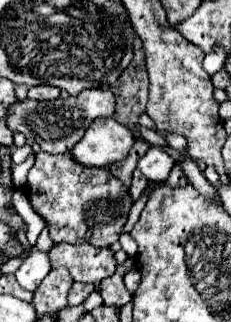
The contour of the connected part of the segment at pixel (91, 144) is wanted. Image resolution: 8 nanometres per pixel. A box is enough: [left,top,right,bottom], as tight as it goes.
[70,117,134,167]

